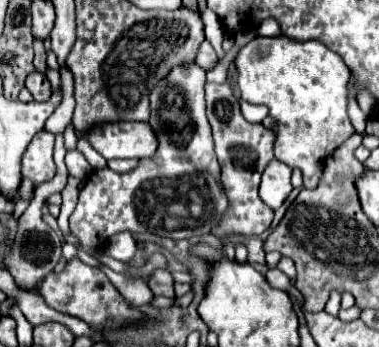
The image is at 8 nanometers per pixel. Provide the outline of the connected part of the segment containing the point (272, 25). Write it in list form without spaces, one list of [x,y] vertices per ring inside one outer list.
[[[268,18],[258,26],[257,34],[263,37],[275,37],[281,35],[281,29],[274,18]]]

